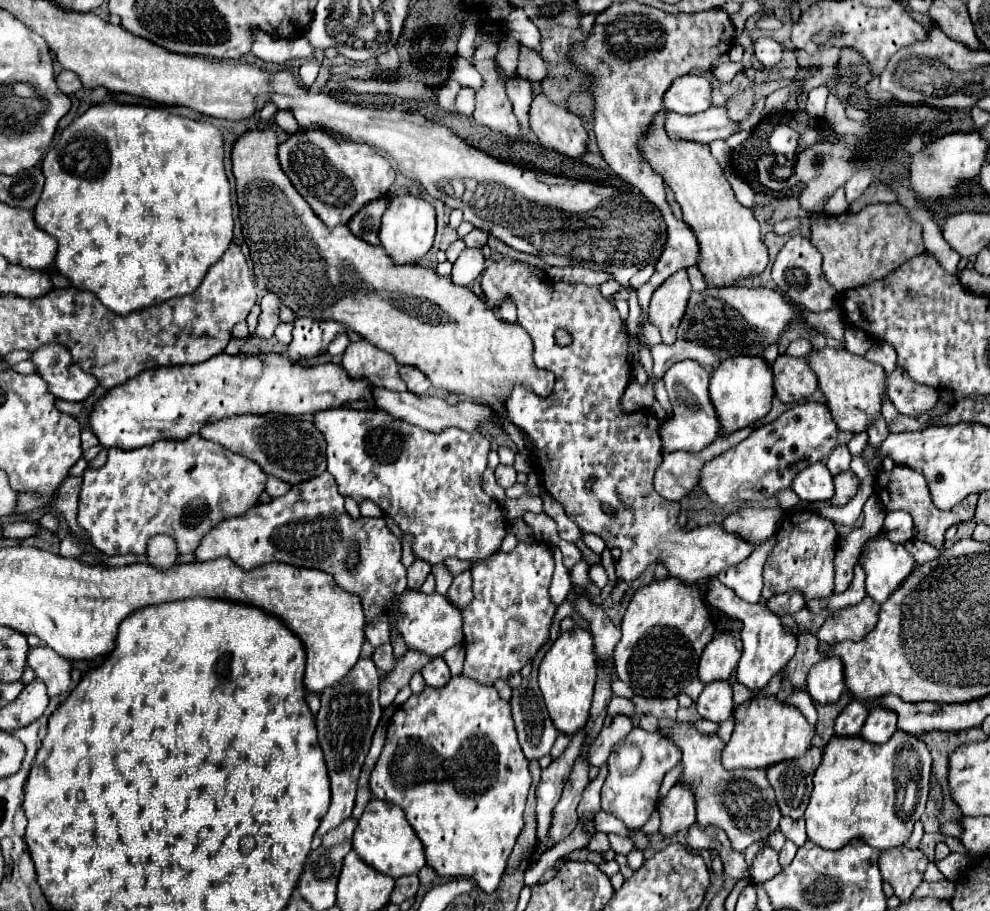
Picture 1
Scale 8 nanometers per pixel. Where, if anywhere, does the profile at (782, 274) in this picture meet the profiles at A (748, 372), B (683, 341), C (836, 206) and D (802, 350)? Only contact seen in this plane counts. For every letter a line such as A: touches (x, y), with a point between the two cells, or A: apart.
A: apart
B: touches (798, 305)
C: apart
D: apart

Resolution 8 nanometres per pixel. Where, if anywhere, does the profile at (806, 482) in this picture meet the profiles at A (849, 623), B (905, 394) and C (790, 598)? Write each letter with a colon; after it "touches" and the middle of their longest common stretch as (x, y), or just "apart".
A: apart
B: apart
C: apart

